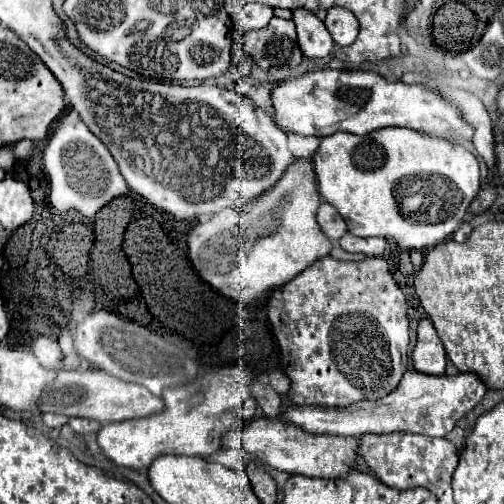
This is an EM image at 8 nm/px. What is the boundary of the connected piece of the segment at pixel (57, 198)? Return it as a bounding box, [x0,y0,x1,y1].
[42,113,130,219]

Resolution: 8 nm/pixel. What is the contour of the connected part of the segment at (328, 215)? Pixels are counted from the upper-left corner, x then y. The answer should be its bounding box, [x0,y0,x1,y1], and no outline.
[316,203,348,243]

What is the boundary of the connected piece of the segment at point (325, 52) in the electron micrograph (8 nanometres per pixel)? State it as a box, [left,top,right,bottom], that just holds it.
[294,9,334,59]

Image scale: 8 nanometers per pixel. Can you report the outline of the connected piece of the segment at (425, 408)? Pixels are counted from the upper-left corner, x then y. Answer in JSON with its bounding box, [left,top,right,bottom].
[282,371,486,437]

